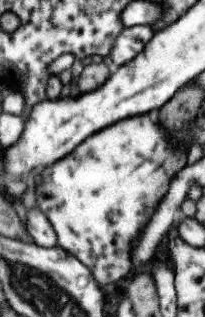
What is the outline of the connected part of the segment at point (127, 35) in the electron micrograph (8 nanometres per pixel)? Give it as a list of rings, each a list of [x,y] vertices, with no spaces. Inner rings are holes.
[[[148,25],[124,28],[124,31],[115,39],[109,57],[118,66],[129,63],[140,51],[144,50],[145,44],[152,38],[152,34],[152,27]]]

